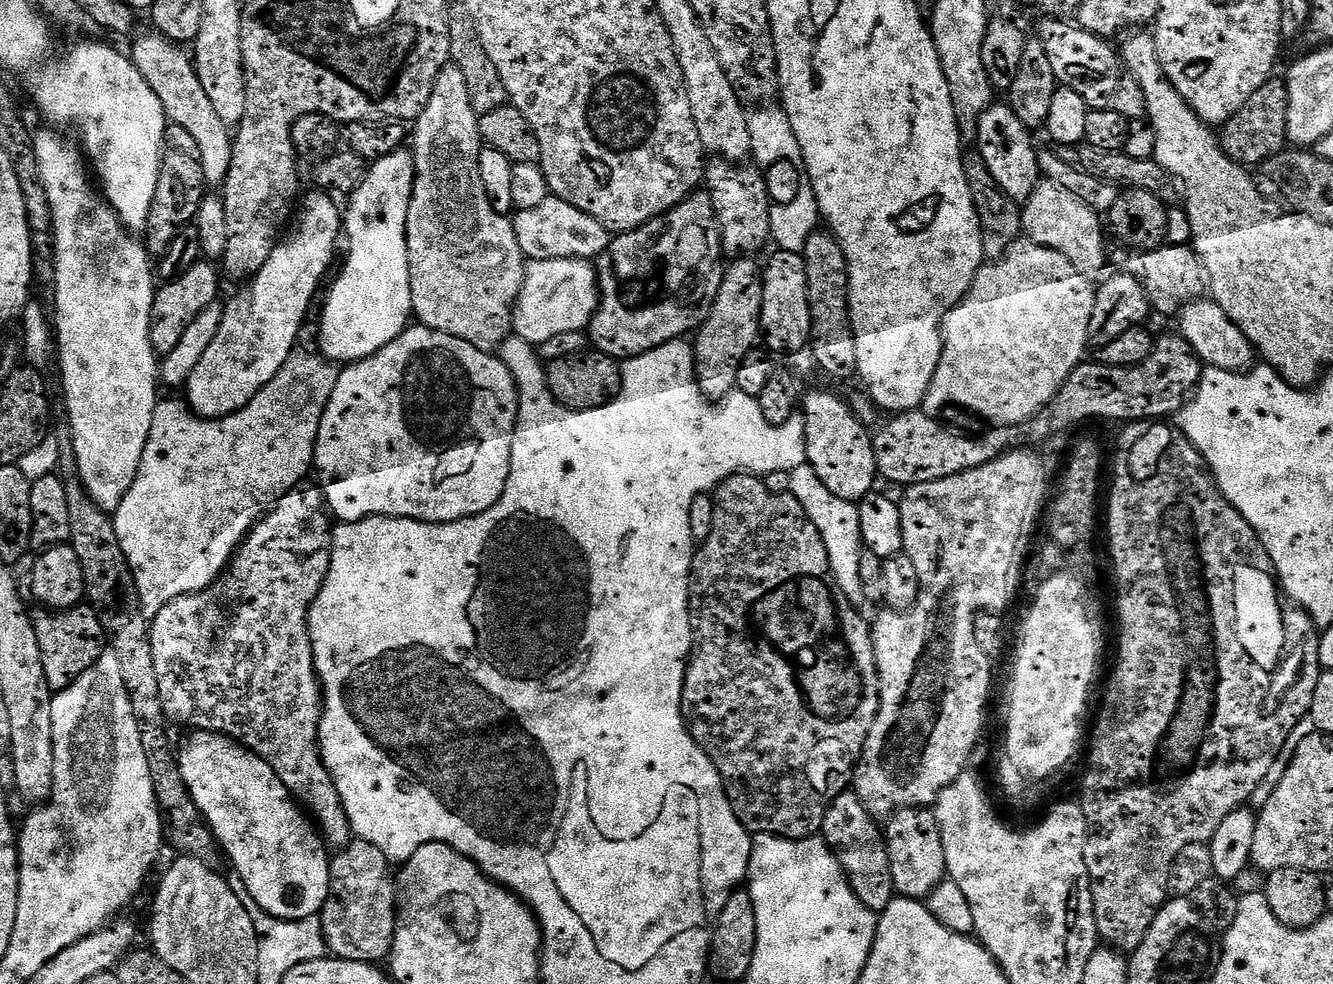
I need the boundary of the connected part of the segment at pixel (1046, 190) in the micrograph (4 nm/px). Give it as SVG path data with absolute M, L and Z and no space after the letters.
M1047 182L1037 184L1023 205L1022 215L1023 231L1027 238L1029 236L1034 243L1065 256L1088 279L1099 281L1109 271L1108 256L1104 253L1106 232L1101 217L1099 220L1095 210L1090 205L1083 204L1070 189L1059 188L1058 185Z

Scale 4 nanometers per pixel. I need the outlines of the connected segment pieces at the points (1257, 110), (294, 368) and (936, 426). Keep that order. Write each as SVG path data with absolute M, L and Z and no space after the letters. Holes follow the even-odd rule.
M1279 78L1268 80L1258 92L1248 100L1242 111L1223 123L1218 139L1227 157L1239 165L1248 168L1267 160L1271 161L1282 152L1288 144L1287 118L1290 108L1287 83ZM1232 140L1232 152L1226 147L1226 142Z
M315 355L312 360L296 360L296 364L287 364L280 371L271 383L264 387L263 392L256 397L255 401L247 408L241 408L239 412L225 416L219 420L209 420L193 414L183 403L179 404L176 400L168 400L157 403L154 422L152 423L152 439L148 449L144 452L144 461L140 464L140 474L136 477L134 486L128 492L128 497L120 501L120 505L114 512L114 523L118 538L121 540L122 550L128 560L131 579L135 582L136 588L140 591L140 600L144 603L144 608L149 612L149 617L155 617L163 607L175 599L182 598L184 595L194 595L196 592L208 592L221 579L222 573L228 568L237 548L240 547L245 537L252 528L257 527L260 515L270 509L287 496L293 490L299 489L305 483L304 479L308 476L308 471L312 468L312 463L317 463L318 448L316 443L320 440L320 430L325 427L326 422L320 419L320 408L330 408L328 405L328 392L332 391L332 376L327 373L329 361Z
M913 410L897 415L880 432L880 437L875 437L876 462L878 472L892 484L936 484L939 480L951 481L953 478L962 475L964 472L978 470L987 464L999 461L1000 457L1009 451L1013 446L1021 442L1019 431L1016 430L992 430L992 433L985 438L984 444L980 440L971 440L968 436L955 436L948 428L943 428L932 416L923 416L923 411Z

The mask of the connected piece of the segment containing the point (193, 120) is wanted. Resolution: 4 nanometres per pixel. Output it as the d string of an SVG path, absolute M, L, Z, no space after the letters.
M159 35L144 36L130 51L130 59L146 78L146 82L158 94L169 121L185 128L192 135L191 143L198 149L200 163L204 165L204 178L209 185L227 181L228 171L232 168L233 137L230 128L215 113L214 106L206 91L203 90L196 73L196 65L183 47Z

